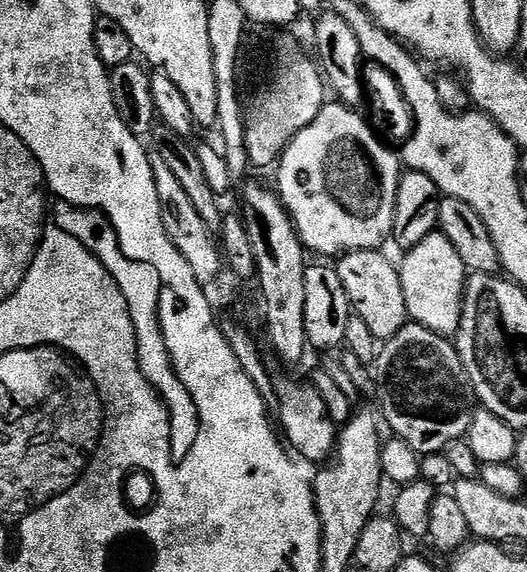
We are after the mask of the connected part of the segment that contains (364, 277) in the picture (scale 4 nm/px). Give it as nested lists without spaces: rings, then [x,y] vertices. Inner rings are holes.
[[[359,249],[345,253],[335,262],[338,279],[346,287],[346,295],[352,304],[353,314],[369,329],[369,335],[377,342],[389,341],[398,331],[409,324],[408,304],[404,298],[404,288],[400,282],[399,268],[391,266],[379,251]]]

